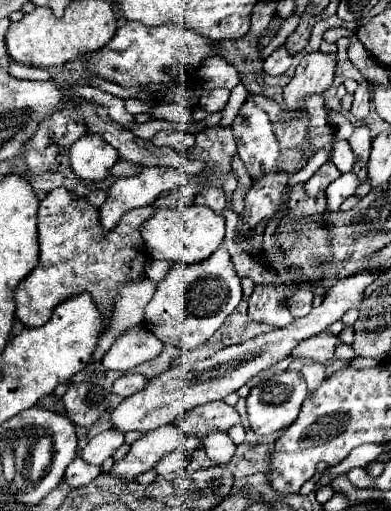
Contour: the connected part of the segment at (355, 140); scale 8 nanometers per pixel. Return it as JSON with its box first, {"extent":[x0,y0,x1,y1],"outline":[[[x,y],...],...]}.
{"extent":[348,125,372,183],"outline":[[[358,125],[354,127],[352,137],[348,139],[352,151],[358,157],[358,163],[354,167],[354,173],[358,175],[360,183],[366,179],[366,163],[368,163],[368,153],[370,153],[370,145],[372,145],[372,135],[370,135],[370,127],[368,125]]]}

